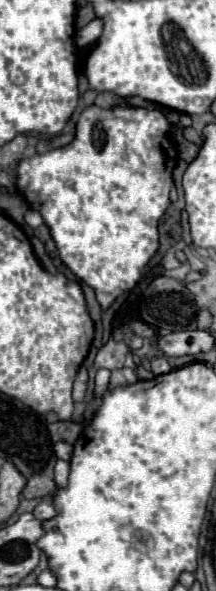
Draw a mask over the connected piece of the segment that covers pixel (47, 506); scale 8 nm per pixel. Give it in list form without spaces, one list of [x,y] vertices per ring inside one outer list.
[[[41,501],[35,509],[33,509],[33,515],[37,517],[37,519],[41,519],[41,521],[45,521],[45,519],[51,519],[51,517],[55,517],[55,507],[51,505],[51,501]]]

